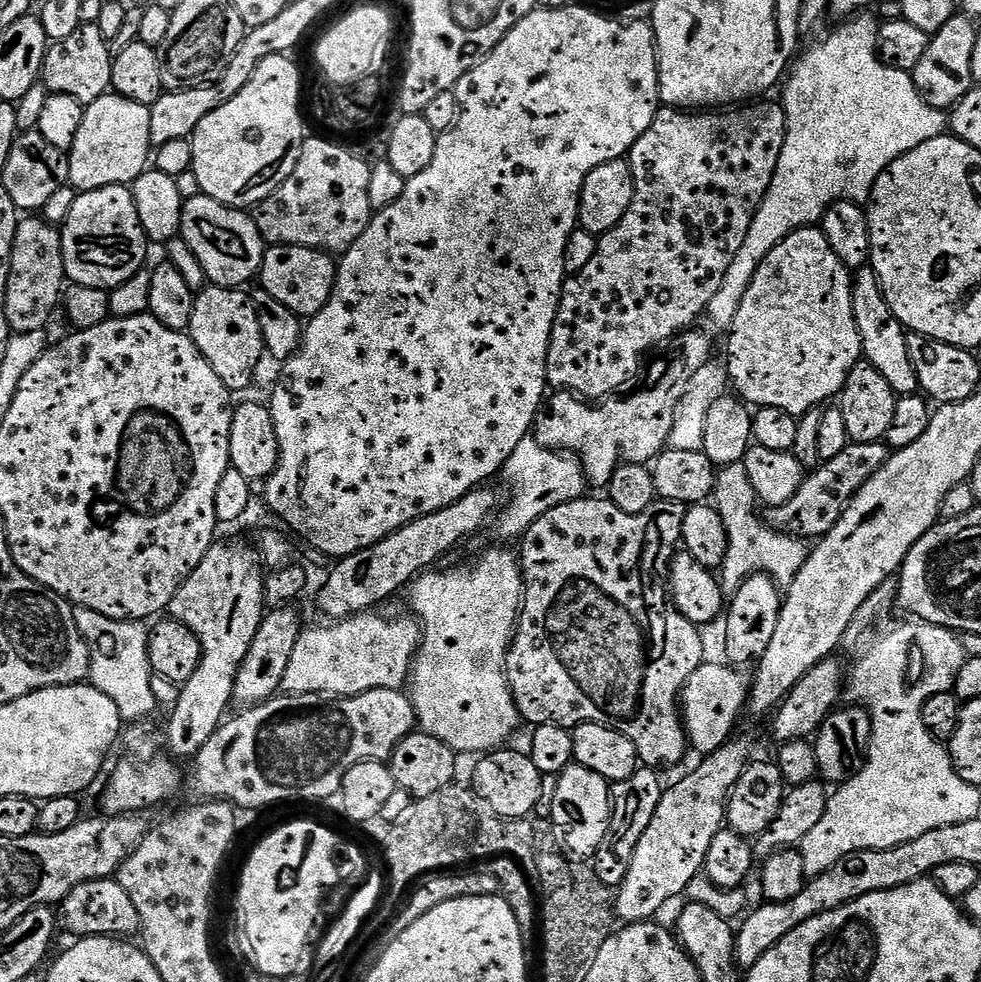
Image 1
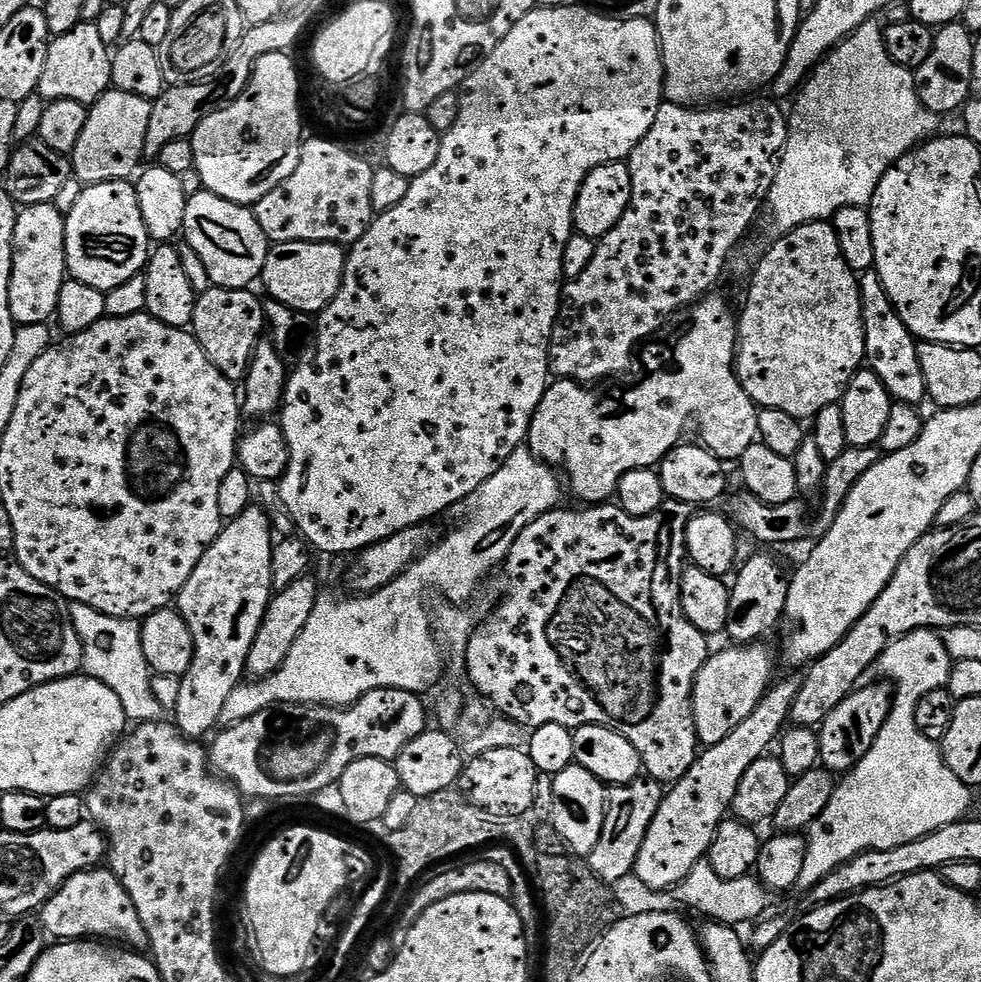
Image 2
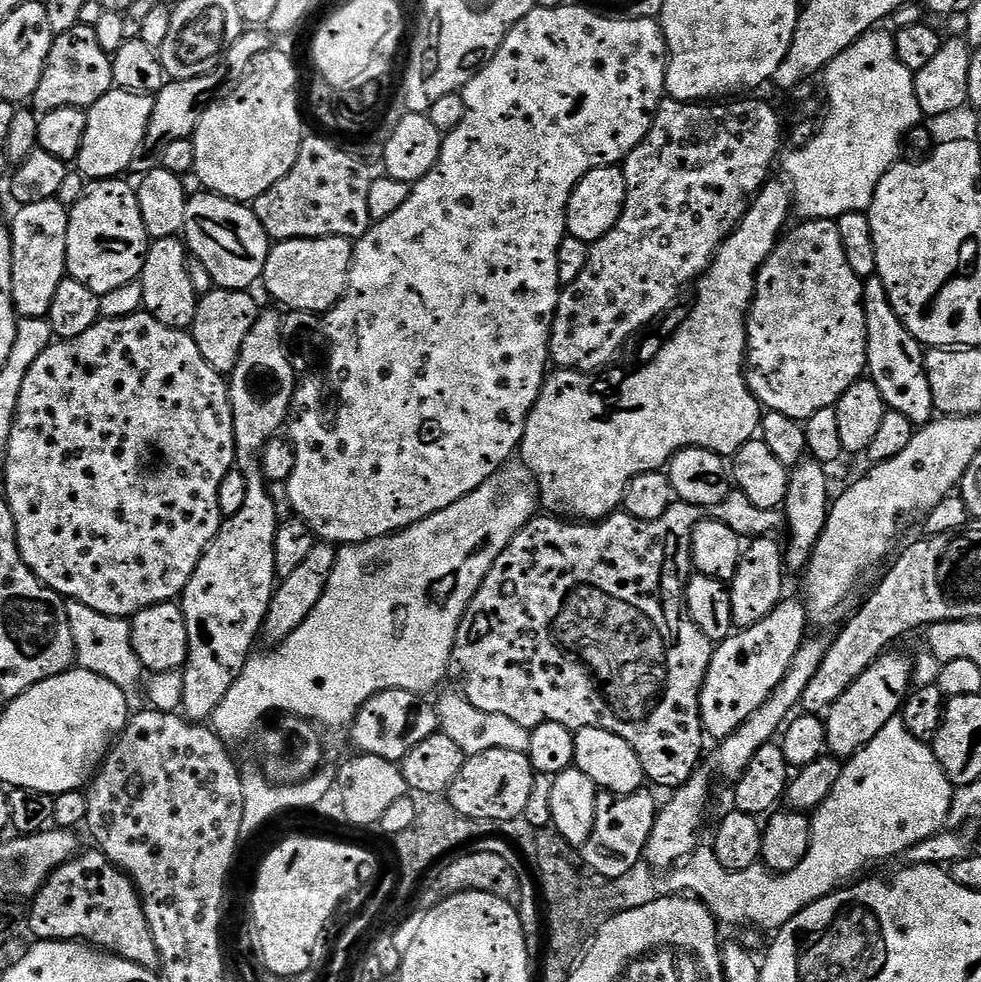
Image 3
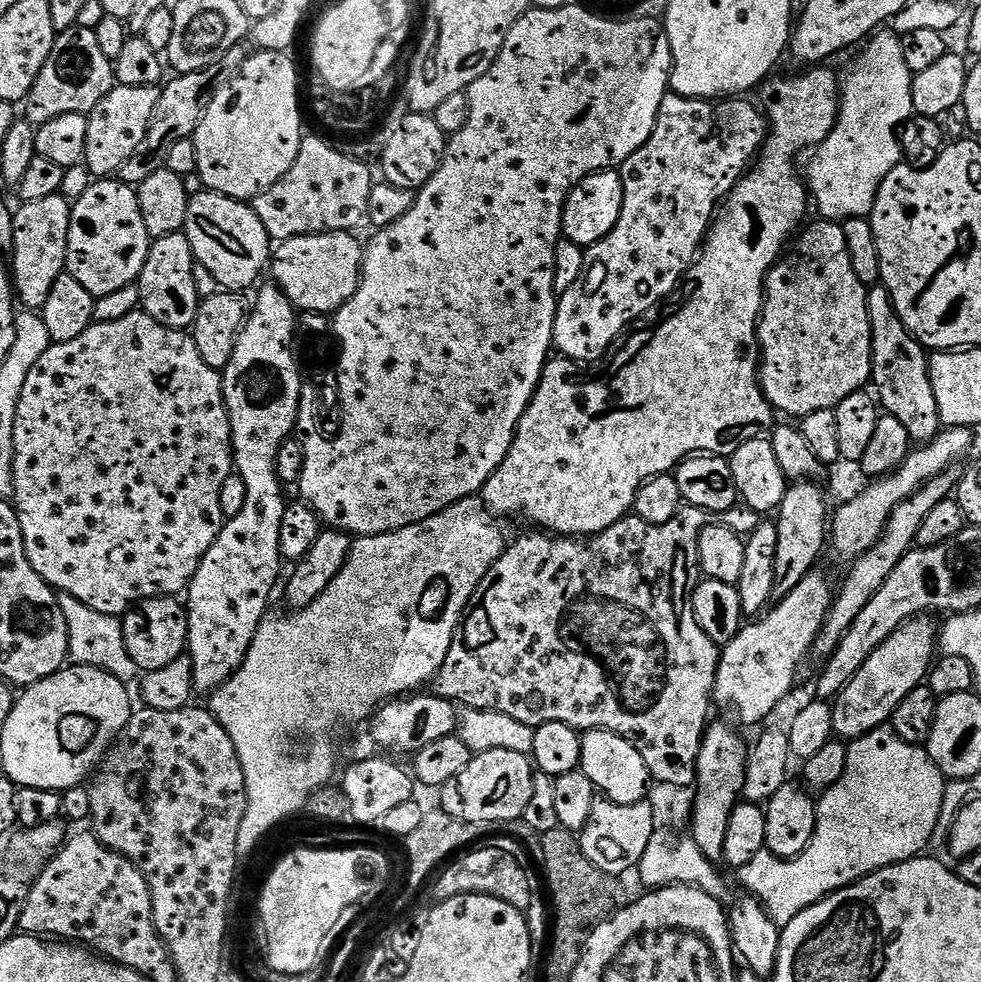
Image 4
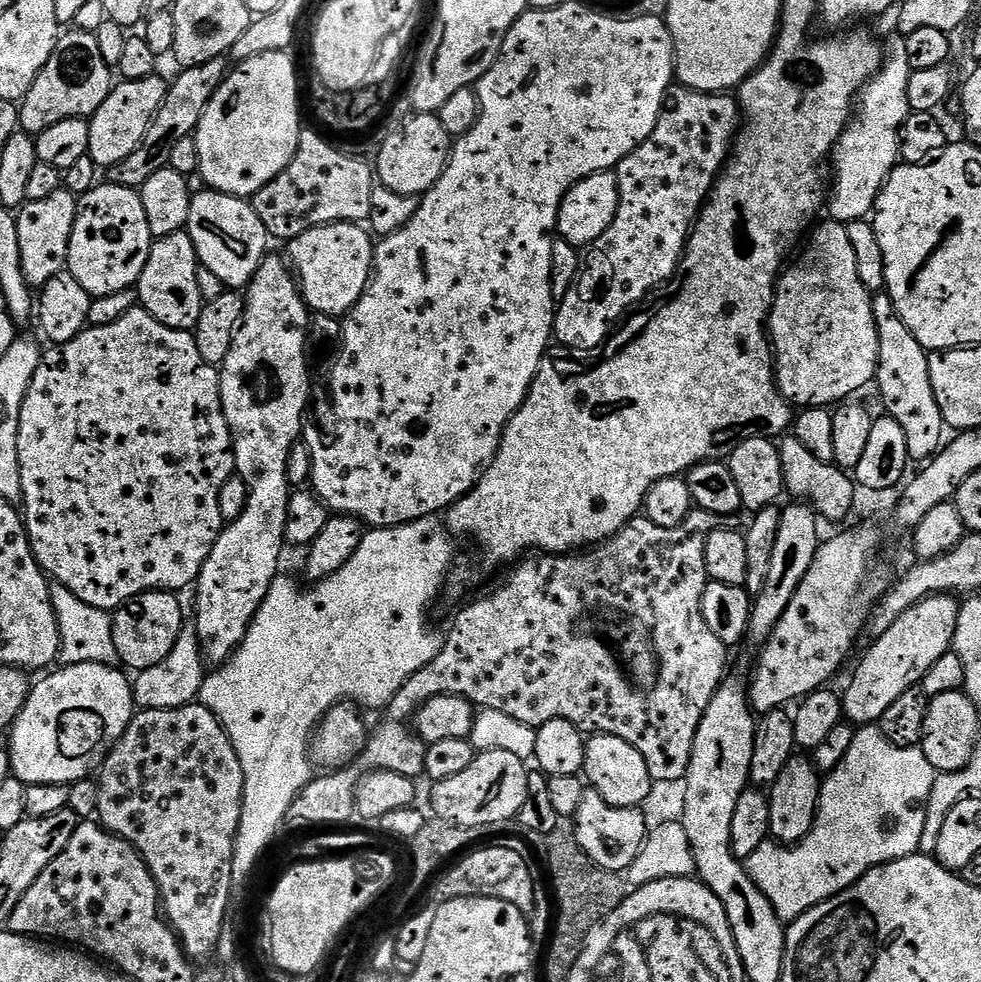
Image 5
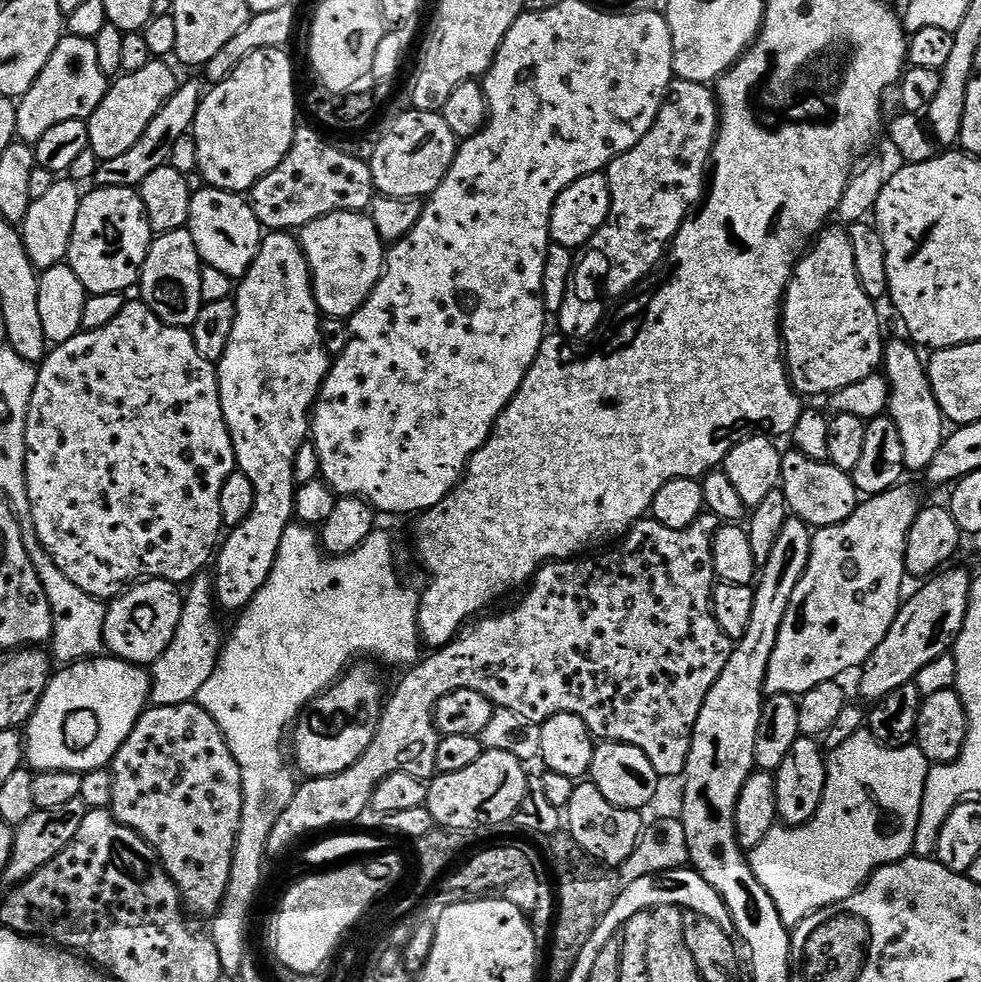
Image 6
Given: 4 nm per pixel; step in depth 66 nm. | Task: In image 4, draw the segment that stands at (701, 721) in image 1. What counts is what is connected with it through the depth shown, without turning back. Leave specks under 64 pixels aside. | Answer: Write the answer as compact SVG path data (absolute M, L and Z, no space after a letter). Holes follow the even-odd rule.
M813 570L806 578L802 578L802 582L798 582L798 586L794 586L794 590L790 590L790 594L779 597L778 603L769 607L759 619L745 623L740 633L730 643L723 645L716 675L715 703L729 708L744 724L763 725L763 720L791 694L792 687L796 684L796 671L804 659L809 659L812 643L822 630L824 619L832 608L833 599L834 584L832 588L831 582L820 570Z

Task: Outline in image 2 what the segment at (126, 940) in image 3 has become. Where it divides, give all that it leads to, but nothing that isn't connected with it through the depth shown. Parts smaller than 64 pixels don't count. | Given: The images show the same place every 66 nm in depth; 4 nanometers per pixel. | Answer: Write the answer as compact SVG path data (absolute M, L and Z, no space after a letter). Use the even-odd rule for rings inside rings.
M107 866L87 868L85 872L74 874L39 909L38 919L40 927L56 942L99 938L104 942L123 942L136 950L148 948L148 935L142 926L142 918L138 918L138 910L134 910L126 886L118 882Z

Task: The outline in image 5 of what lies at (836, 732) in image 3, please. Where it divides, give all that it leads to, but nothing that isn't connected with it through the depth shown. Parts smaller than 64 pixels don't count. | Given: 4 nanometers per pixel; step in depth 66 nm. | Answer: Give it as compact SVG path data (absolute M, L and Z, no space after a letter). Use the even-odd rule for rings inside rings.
M933 594L924 600L918 601L910 610L906 610L890 626L890 630L879 633L875 637L876 641L868 648L868 653L860 660L860 665L852 672L852 681L848 684L848 689L842 692L842 716L848 724L853 726L872 726L880 721L882 714L886 714L887 708L906 690L917 687L923 680L926 670L942 658L952 648L952 639L958 626L958 614L960 613L961 601L952 594Z

